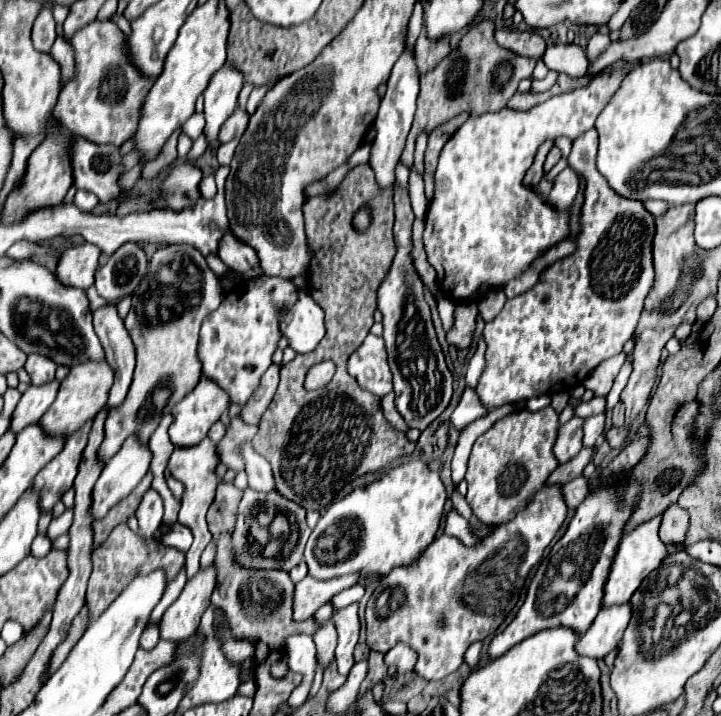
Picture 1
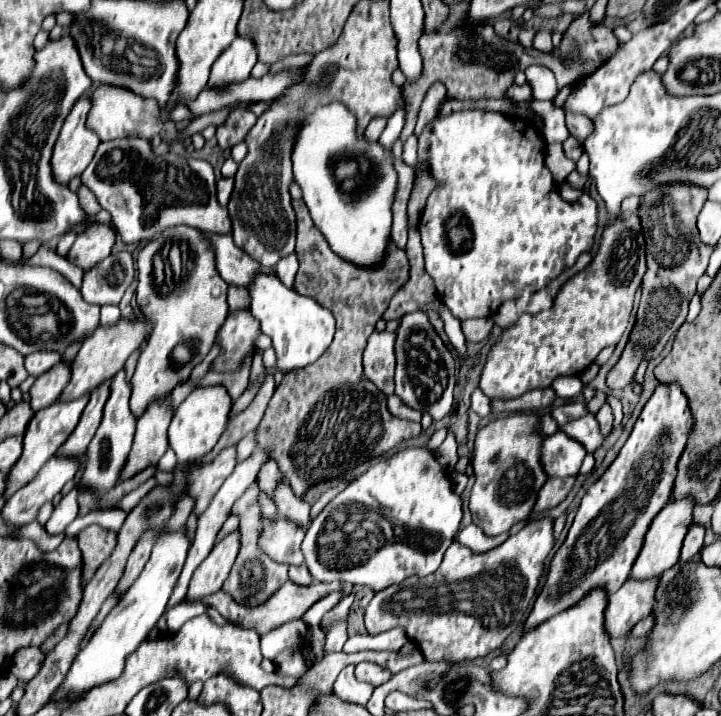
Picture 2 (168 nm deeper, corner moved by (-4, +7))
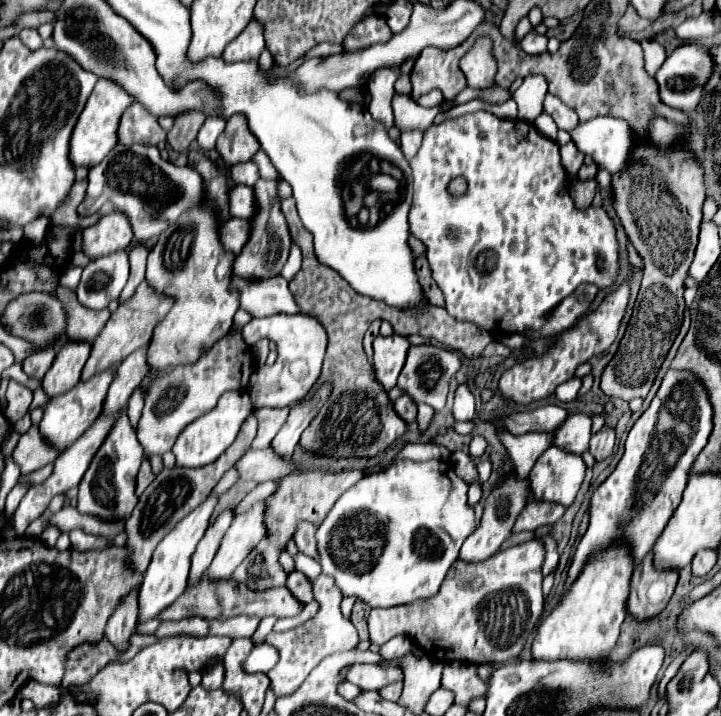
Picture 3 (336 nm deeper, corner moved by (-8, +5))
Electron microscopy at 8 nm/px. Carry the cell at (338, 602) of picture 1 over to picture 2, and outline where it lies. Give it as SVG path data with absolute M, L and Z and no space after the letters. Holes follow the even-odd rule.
M330 592L328 596L324 596L324 598L320 598L316 604L312 604L300 620L302 620L308 628L318 626L318 624L322 622L322 616L324 616L328 610L332 610L332 608L338 604L338 600L340 600L340 592Z

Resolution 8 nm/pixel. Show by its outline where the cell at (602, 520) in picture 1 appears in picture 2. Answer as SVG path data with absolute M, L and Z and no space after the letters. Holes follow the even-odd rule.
M676 382L658 384L616 460L584 494L574 524L552 558L546 584L536 598L524 630L532 630L554 614L568 610L586 596L588 590L606 588L610 594L628 580L652 520L670 502L676 464L686 448L692 428L694 418L682 388Z

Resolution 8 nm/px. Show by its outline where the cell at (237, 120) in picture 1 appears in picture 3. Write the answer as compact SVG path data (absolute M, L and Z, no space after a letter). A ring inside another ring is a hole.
M234 114L234 118L228 118L226 130L220 134L216 144L216 150L222 160L226 164L248 162L258 148L258 140L254 138L254 134L250 134L246 118L242 118L242 114Z

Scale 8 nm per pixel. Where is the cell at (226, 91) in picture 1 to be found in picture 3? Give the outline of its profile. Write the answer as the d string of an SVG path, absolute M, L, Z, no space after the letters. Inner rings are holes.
M252 20L246 26L246 30L226 46L222 58L226 62L250 62L250 60L258 60L262 50L264 50L262 26L256 20Z

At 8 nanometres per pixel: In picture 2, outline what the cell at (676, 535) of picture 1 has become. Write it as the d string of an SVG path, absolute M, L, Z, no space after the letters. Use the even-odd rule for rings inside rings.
M694 524L694 528L690 528L690 532L686 534L680 562L690 562L702 550L702 546L704 546L704 528Z

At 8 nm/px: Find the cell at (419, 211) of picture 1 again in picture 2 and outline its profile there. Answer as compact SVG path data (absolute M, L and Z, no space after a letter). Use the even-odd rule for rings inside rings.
M412 134L406 142L404 142L404 152L402 152L402 160L408 164L408 166L414 166L416 162L416 136Z

